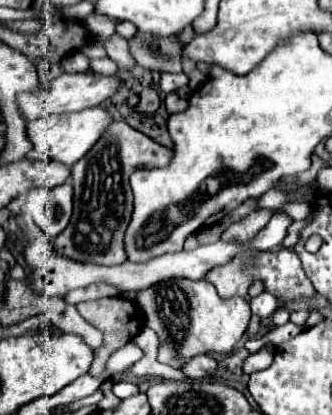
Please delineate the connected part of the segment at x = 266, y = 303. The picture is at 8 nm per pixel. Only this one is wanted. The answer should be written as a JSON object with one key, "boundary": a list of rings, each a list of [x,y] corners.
{"boundary":[[[265,291],[265,293],[261,293],[259,297],[251,299],[249,305],[251,305],[251,311],[253,311],[255,315],[259,315],[261,319],[267,319],[267,317],[271,317],[271,315],[275,313],[275,309],[277,309],[277,299],[275,299],[271,293]]]}

